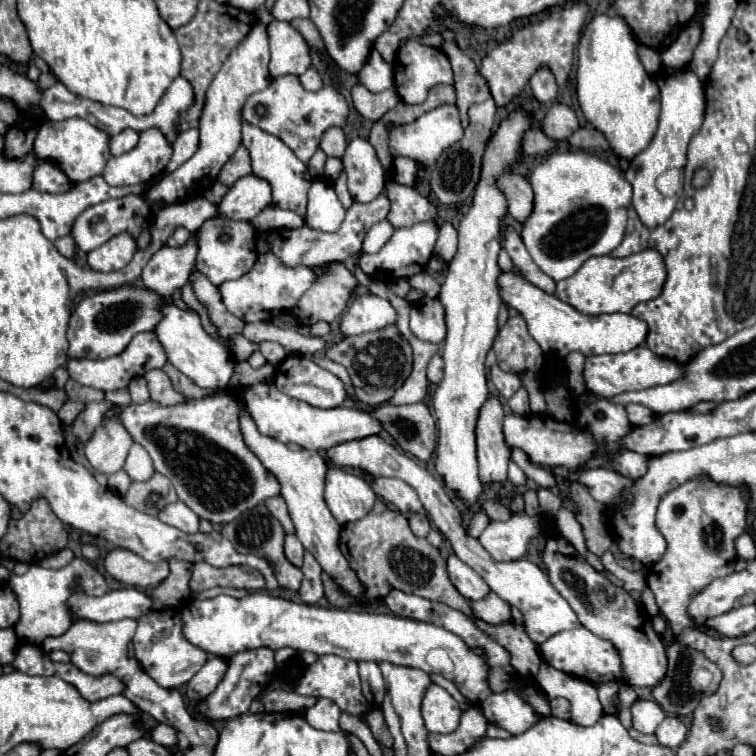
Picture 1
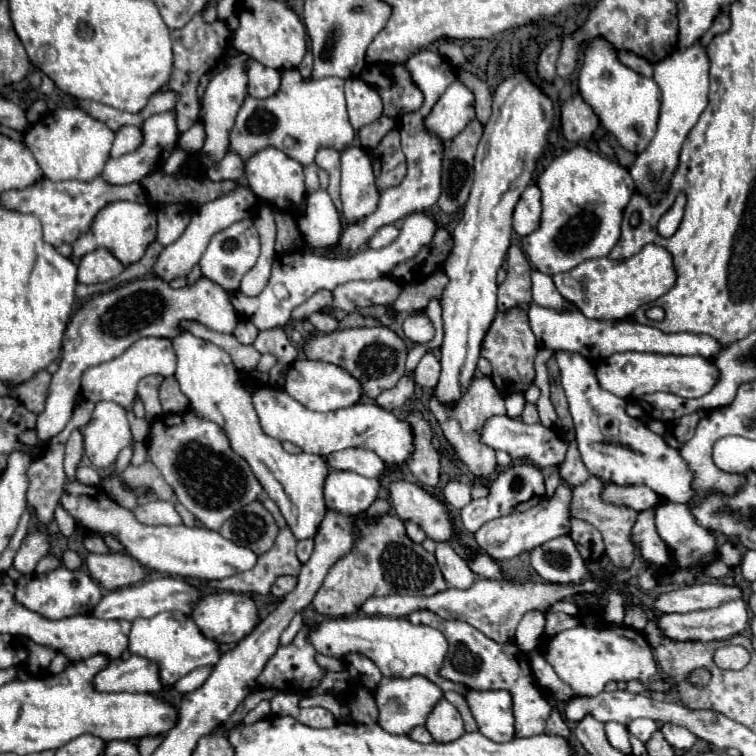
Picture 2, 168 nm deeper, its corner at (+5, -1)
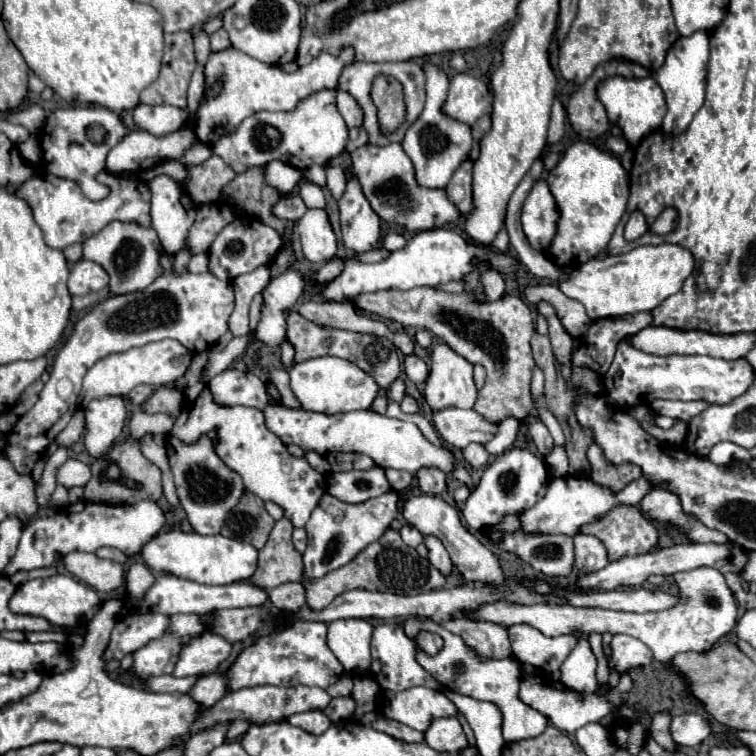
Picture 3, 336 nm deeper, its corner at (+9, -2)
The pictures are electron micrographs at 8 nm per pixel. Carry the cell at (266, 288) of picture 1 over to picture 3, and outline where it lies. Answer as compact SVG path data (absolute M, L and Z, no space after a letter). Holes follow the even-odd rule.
M289 267L281 275L273 277L263 289L261 317L255 329L255 337L267 345L281 345L285 339L287 313L297 305L303 295L305 279L303 273Z

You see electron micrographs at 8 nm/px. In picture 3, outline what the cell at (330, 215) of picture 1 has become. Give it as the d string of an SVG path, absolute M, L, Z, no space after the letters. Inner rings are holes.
M307 209L297 223L303 255L311 263L329 261L337 253L337 235L325 209Z

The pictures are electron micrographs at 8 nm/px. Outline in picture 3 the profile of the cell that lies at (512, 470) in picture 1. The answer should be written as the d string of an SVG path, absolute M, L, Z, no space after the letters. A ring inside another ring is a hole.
M505 417L505 421L499 425L499 431L497 431L495 439L489 441L489 443L485 445L485 449L487 449L491 455L503 455L503 453L513 445L519 427L519 421L517 421L515 417Z

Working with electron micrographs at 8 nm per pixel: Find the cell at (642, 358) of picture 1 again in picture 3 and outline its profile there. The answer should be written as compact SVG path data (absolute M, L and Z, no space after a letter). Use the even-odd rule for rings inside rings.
M621 341L615 353L615 361L605 373L603 385L607 395L617 401L621 407L629 409L635 405L645 405L651 399L679 399L679 401L693 401L703 399L707 403L725 405L735 397L743 395L747 387L753 383L755 371L745 359L725 361L713 359L707 355L667 355L657 357L633 349L629 343Z

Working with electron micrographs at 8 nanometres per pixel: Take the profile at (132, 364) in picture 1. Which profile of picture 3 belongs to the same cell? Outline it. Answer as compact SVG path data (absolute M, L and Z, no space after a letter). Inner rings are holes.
M163 339L155 343L147 343L143 347L133 347L125 353L113 353L101 361L97 361L83 379L83 391L81 391L81 407L87 407L89 401L99 397L127 397L129 391L141 383L147 385L173 385L189 367L191 351L183 347L175 339Z

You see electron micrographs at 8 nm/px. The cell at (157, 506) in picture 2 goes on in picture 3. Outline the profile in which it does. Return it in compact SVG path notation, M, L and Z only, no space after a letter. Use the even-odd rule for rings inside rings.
M79 501L65 509L59 509L51 517L33 519L23 527L19 547L15 557L5 567L5 575L11 577L17 571L31 571L51 565L51 551L61 555L71 551L95 551L97 547L111 545L115 549L125 549L127 555L137 555L141 545L155 537L165 525L163 509L153 501L139 501L135 505L103 505L91 501Z

